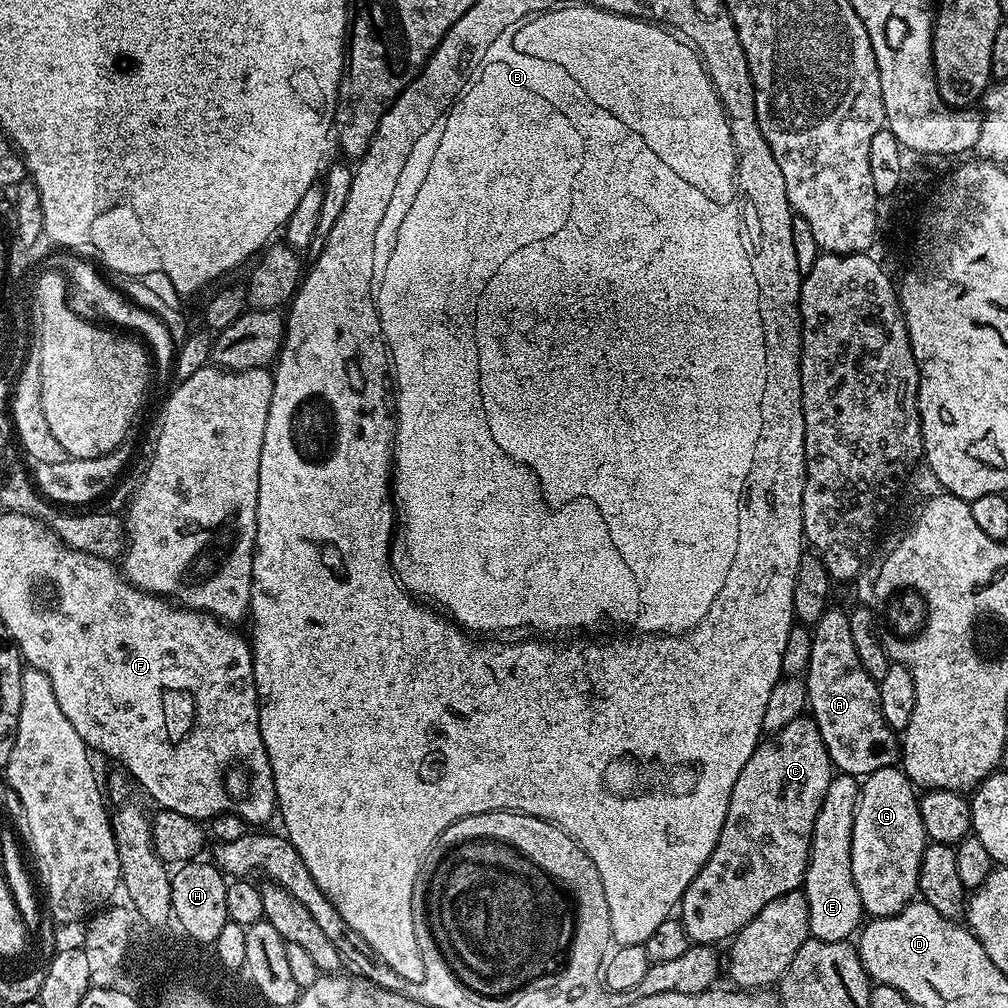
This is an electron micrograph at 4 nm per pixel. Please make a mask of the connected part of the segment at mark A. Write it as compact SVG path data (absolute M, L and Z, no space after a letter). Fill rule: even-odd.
M830 606L811 629L812 649L806 673L807 707L822 734L833 769L845 776L865 778L883 767L895 765L901 759L902 744L886 718L882 718L880 685L860 665L848 618L847 611Z

